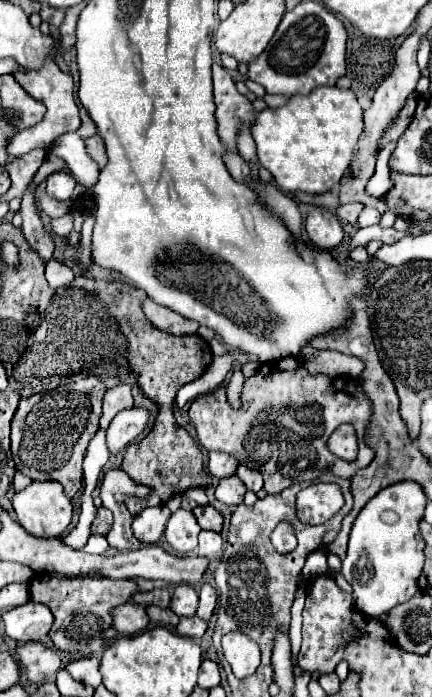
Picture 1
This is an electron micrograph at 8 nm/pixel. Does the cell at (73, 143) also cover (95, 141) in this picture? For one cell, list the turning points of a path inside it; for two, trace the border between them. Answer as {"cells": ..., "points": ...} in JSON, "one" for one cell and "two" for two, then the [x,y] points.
{"cells":"two","points":[[84,139],[84,149],[87,151],[87,154],[97,163],[97,166],[99,167],[100,171]]}

